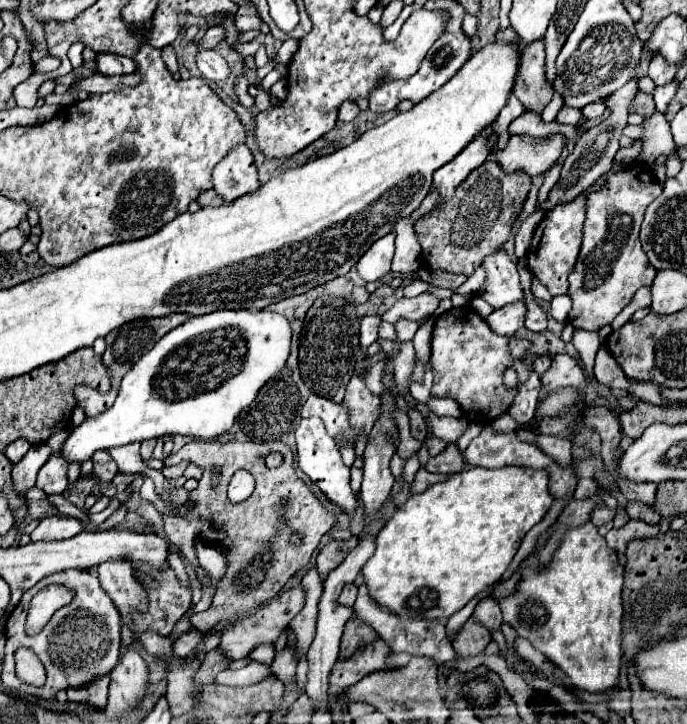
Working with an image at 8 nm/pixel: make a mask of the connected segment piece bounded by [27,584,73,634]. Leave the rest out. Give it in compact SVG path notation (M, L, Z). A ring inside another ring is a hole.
M51 584L47 588L43 588L33 600L31 600L31 608L29 608L29 616L27 616L27 632L35 634L39 632L47 620L53 616L55 610L63 608L73 599L73 592Z

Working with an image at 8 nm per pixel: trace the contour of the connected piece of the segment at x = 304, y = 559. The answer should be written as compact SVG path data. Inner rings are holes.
M193 440L184 445L177 453L164 459L166 466L172 466L183 460L189 460L196 464L197 460L204 456L207 460L207 470L217 466L219 470L225 470L225 480L215 490L207 490L207 512L183 512L183 516L163 514L165 522L165 534L171 544L179 548L179 552L195 566L197 578L201 584L209 584L211 578L203 572L203 568L197 562L195 542L205 540L211 546L217 546L227 556L227 572L217 582L213 602L211 606L201 612L199 616L191 618L193 628L197 630L213 630L219 622L231 622L233 618L239 618L241 614L251 612L253 608L263 606L265 602L273 600L283 584L297 574L303 566L309 564L315 548L319 546L321 538L329 528L335 524L335 518L319 504L319 500L313 496L313 492L307 488L303 480L295 476L293 470L293 454L291 448L283 442L269 442L269 444L253 444L253 442L201 442ZM267 452L281 452L285 456L283 466L275 470L267 470L261 456ZM235 470L247 470L255 478L255 492L251 498L239 504L231 504L227 500L225 488L229 484L229 478ZM211 524L217 532L225 532L225 536L205 536L203 530ZM299 534L301 542L291 544L291 536Z

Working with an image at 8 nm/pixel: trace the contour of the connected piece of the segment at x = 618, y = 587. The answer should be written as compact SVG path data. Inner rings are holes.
M587 522L585 526L569 528L565 532L563 542L559 544L551 564L545 570L541 570L541 572L523 570L521 586L517 588L517 592L513 596L509 596L509 598L505 598L501 602L501 612L503 612L503 620L507 624L511 624L521 638L527 638L539 652L543 652L553 664L557 664L573 680L573 686L577 690L591 692L591 694L607 694L607 690L611 690L611 688L615 688L619 684L619 670L621 670L621 664L623 664L623 650L621 650L621 640L623 640L623 630L621 630L621 614L623 614L623 608L621 608L621 590L623 590L623 566L619 564L617 554L605 544L605 538L597 534L597 528L591 522Z

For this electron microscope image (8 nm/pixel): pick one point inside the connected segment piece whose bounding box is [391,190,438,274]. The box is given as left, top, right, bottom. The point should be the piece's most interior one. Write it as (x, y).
(407, 258)

